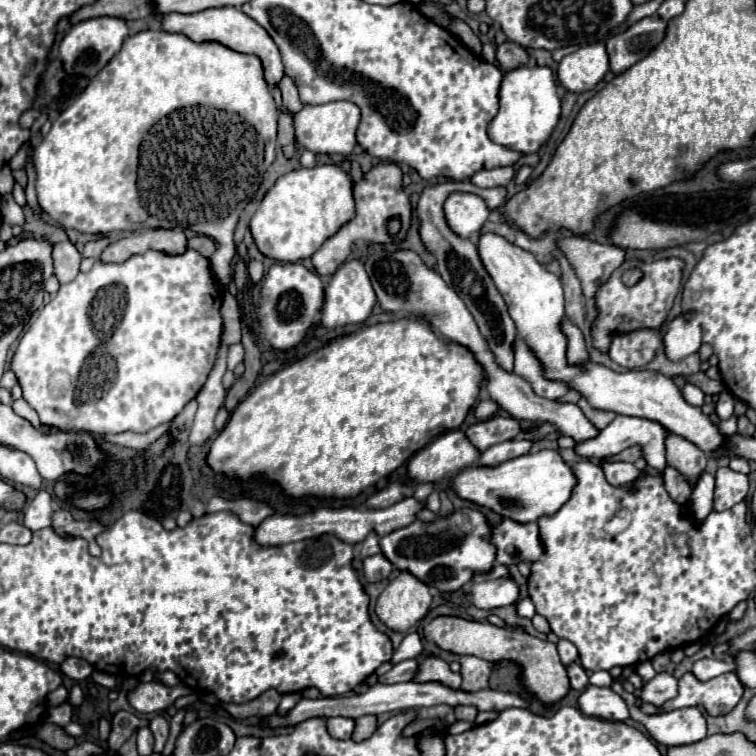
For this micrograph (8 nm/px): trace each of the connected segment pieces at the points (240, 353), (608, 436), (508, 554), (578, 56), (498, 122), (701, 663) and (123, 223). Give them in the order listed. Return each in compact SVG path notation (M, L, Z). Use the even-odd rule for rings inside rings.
M236 343L228 347L228 369L234 369L244 359L244 345Z
M616 415L616 419L608 427L604 427L602 431L598 431L596 437L578 441L574 451L576 451L576 455L580 455L584 459L604 459L608 455L616 455L616 453L624 451L630 445L642 445L644 459L648 461L648 465L662 473L664 467L666 467L666 459L664 459L664 437L666 435L668 435L668 431L656 421L648 421L648 419L640 419L640 417Z
M508 517L492 525L490 543L496 547L496 561L502 565L536 561L544 553L538 539L538 525L520 525Z
M586 45L566 55L558 67L558 81L574 93L594 89L608 73L608 53L604 45Z
M546 65L516 67L508 71L500 83L500 109L488 127L488 135L494 143L510 147L522 153L534 153L552 135L560 119L560 97L554 73Z
M700 659L694 663L692 673L700 681L710 681L722 673L736 671L736 663L732 661L720 661L720 659Z
M140 31L132 37L128 37L122 45L122 49L110 59L110 63L92 77L88 87L80 93L80 97L64 111L60 117L52 123L50 133L42 139L42 143L36 149L20 149L12 159L10 167L20 169L24 167L24 159L32 157L36 167L36 195L40 209L50 215L54 221L60 221L62 225L76 229L80 233L110 233L110 231L136 231L142 227L180 227L190 229L194 233L202 233L212 237L218 243L218 251L210 257L212 271L216 273L216 279L222 287L228 287L232 281L230 277L230 261L236 253L234 249L234 227L238 223L240 213L244 211L246 203L252 201L256 195L264 171L272 165L276 155L276 119L278 111L274 105L274 99L270 95L270 89L264 81L262 63L256 55L244 55L238 51L232 51L220 43L194 43L182 33L170 33L170 31Z

